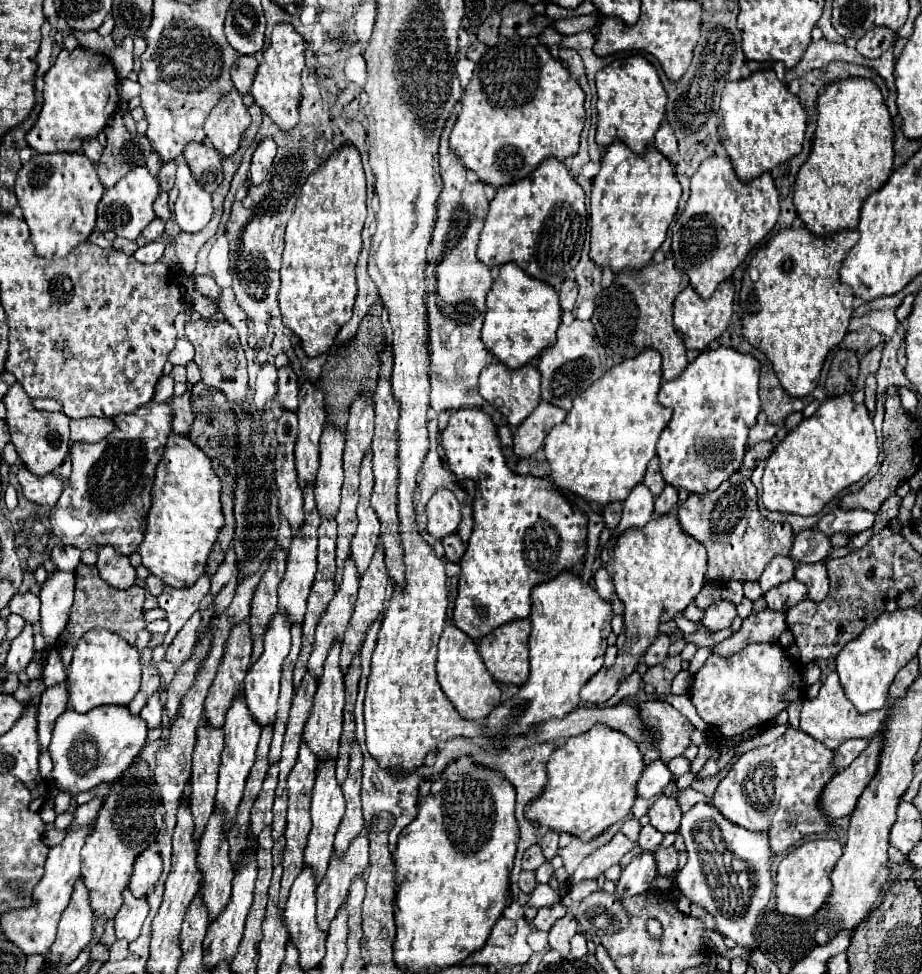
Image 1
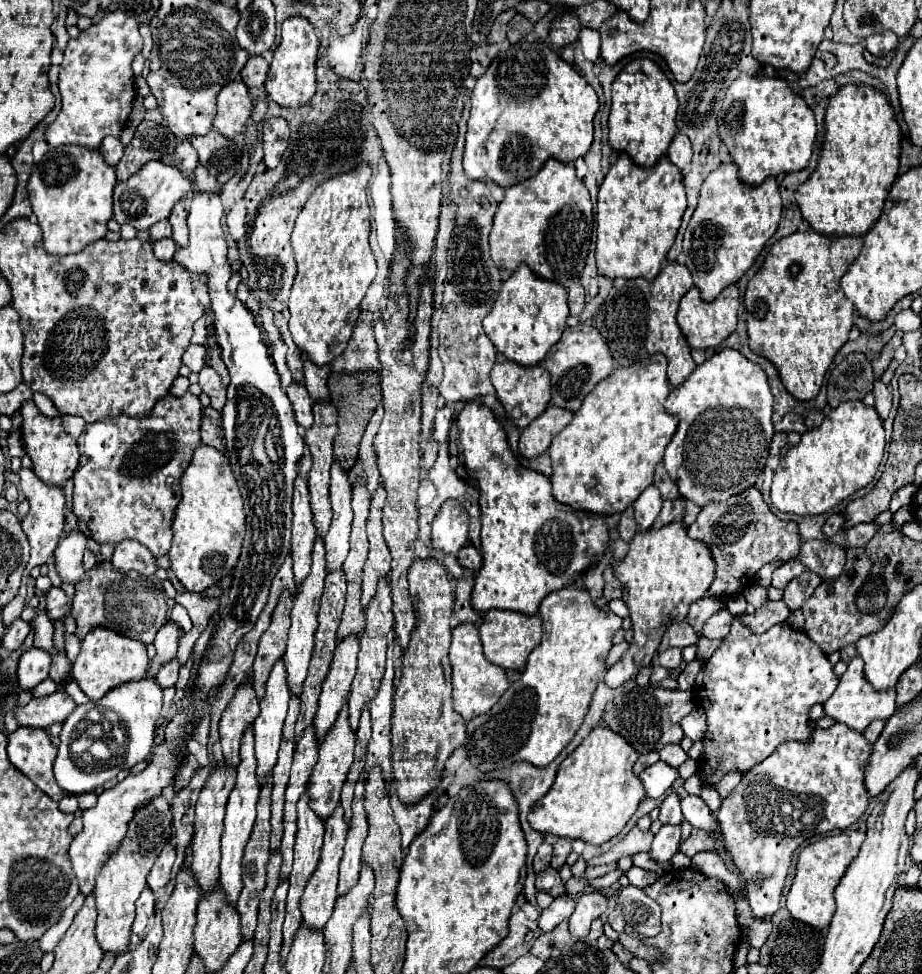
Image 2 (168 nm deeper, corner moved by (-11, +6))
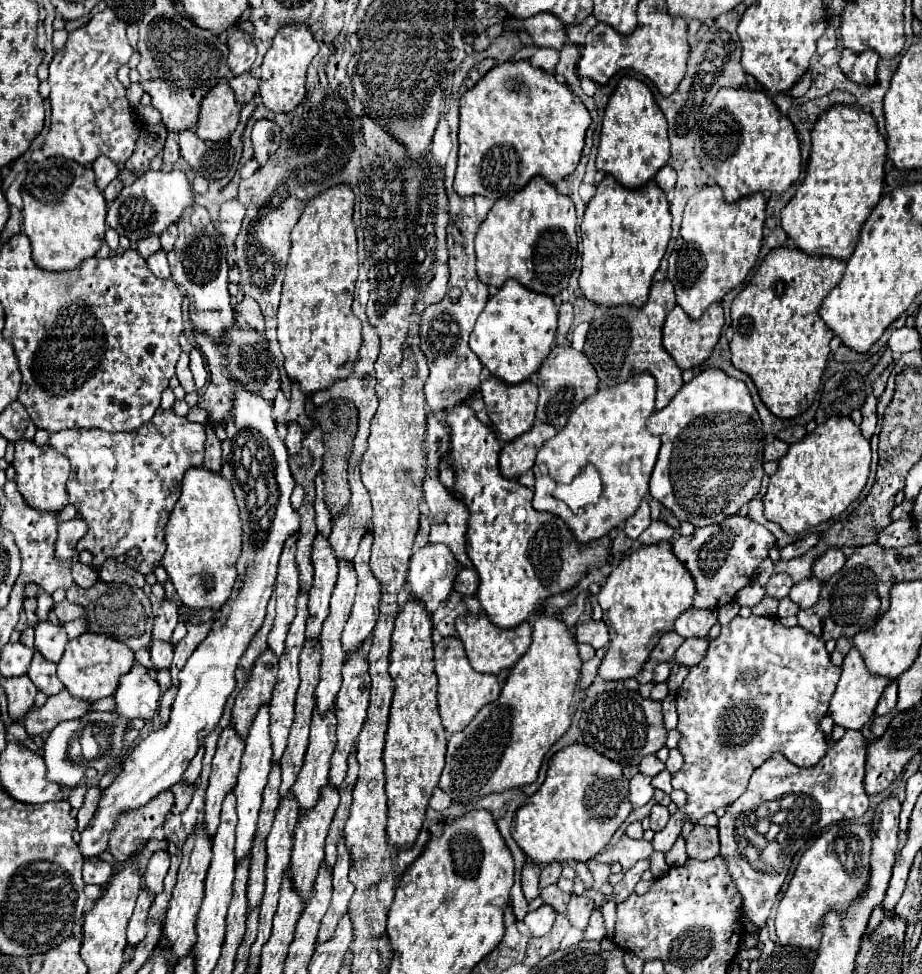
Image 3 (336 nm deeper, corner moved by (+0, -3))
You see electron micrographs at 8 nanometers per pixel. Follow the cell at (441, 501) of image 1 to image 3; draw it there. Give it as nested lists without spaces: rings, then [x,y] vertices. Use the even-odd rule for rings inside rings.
[[[426,545],[412,555],[408,571],[410,597],[422,601],[428,613],[434,613],[454,589],[458,561],[446,545]]]

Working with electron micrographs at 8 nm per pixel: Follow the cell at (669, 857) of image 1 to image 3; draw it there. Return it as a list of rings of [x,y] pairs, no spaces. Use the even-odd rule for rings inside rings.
[[[694,825],[694,829],[686,837],[686,849],[688,849],[688,857],[694,857],[698,861],[708,861],[716,857],[720,853],[718,829]]]

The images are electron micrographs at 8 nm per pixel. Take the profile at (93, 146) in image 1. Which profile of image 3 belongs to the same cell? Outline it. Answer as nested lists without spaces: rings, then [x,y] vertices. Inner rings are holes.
[[[98,157],[92,163],[92,169],[96,173],[96,185],[100,191],[106,189],[106,185],[120,173],[120,169],[116,167],[116,163],[112,163],[108,157]]]

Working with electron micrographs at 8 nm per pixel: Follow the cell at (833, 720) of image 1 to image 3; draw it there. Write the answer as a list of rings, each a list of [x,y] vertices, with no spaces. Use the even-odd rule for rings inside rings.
[[[852,647],[848,651],[848,655],[844,657],[842,677],[840,677],[836,693],[830,701],[830,711],[828,711],[830,717],[836,721],[836,725],[842,725],[846,729],[860,729],[870,719],[870,715],[874,713],[878,699],[880,699],[880,695],[888,683],[890,683],[888,677],[872,677],[868,673],[868,667],[864,665],[864,659],[860,657],[860,651],[856,647]]]

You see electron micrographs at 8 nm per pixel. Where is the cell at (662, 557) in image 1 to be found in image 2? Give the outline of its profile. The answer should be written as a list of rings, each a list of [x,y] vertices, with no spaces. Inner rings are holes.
[[[671,522],[661,528],[639,530],[629,542],[627,556],[617,564],[615,576],[623,586],[623,600],[629,606],[633,622],[633,642],[625,656],[605,674],[605,684],[611,688],[623,686],[629,678],[647,668],[657,652],[663,632],[671,622],[681,622],[687,616],[689,604],[703,598],[715,574],[715,560],[701,540],[691,540],[683,522]]]

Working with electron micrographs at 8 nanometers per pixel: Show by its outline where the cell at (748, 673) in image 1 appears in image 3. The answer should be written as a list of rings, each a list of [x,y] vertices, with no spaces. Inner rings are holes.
[[[750,615],[748,619],[734,617],[728,625],[722,625],[722,633],[708,645],[704,661],[690,669],[676,693],[680,717],[676,731],[680,733],[678,749],[684,757],[684,765],[672,775],[672,787],[686,793],[686,807],[670,815],[668,825],[654,835],[654,849],[666,853],[678,839],[684,821],[698,823],[700,817],[734,803],[746,791],[752,771],[772,753],[782,753],[798,767],[816,765],[828,749],[826,735],[820,729],[820,719],[828,713],[838,679],[840,667],[830,661],[826,643],[802,627],[788,629],[778,617],[758,615]]]

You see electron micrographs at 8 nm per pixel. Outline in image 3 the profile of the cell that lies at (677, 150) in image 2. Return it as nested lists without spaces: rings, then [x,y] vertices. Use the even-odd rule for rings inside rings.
[[[666,165],[666,167],[662,167],[662,169],[658,171],[658,175],[656,175],[654,181],[660,185],[660,189],[662,189],[664,193],[668,193],[668,191],[676,185],[676,171],[674,171],[670,165]]]

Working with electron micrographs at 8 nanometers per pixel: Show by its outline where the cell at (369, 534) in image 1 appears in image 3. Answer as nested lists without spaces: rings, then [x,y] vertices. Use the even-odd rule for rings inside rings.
[[[366,535],[360,541],[360,549],[354,559],[356,575],[358,575],[358,589],[356,589],[356,601],[352,607],[352,615],[342,633],[342,649],[346,657],[356,653],[364,645],[364,641],[370,637],[376,625],[376,619],[378,619],[380,583],[372,575],[370,565],[368,565],[370,545],[372,545],[372,535]]]

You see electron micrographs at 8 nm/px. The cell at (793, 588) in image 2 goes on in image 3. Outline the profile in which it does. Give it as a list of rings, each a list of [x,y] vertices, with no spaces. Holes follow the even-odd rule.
[[[808,577],[808,579],[804,579],[802,583],[794,585],[788,597],[790,597],[796,605],[800,605],[802,609],[812,607],[812,605],[818,601],[818,597],[820,597],[818,579],[816,579],[816,577]]]

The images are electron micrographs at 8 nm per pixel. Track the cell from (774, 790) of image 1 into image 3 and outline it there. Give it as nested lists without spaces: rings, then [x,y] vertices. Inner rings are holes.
[[[846,731],[846,735],[836,741],[824,761],[814,767],[796,767],[784,755],[772,755],[760,767],[754,769],[748,789],[726,807],[724,817],[720,817],[718,831],[720,831],[720,855],[726,859],[728,869],[744,897],[742,911],[752,925],[758,929],[766,927],[770,909],[782,889],[790,863],[794,855],[816,835],[824,831],[830,823],[838,823],[842,819],[856,819],[868,811],[868,795],[864,791],[864,763],[866,763],[866,739],[860,731]]]

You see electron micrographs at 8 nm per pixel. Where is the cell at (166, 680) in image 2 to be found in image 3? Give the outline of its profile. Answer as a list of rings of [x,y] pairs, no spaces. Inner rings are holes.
[[[152,639],[150,655],[152,655],[152,661],[158,667],[158,671],[164,669],[164,667],[170,667],[170,663],[172,663],[172,643],[170,641],[154,641]]]

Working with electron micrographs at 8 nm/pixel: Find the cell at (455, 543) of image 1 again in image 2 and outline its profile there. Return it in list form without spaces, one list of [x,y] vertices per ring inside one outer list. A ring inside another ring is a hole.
[[[465,544],[459,554],[457,554],[457,560],[463,568],[469,568],[469,570],[479,570],[481,568],[481,554],[479,550],[475,550],[471,544]]]

